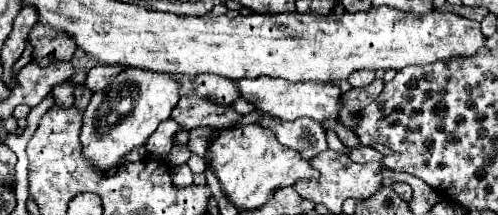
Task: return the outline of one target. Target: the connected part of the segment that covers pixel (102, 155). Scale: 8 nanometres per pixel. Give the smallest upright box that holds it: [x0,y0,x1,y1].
[80,67,178,171]

